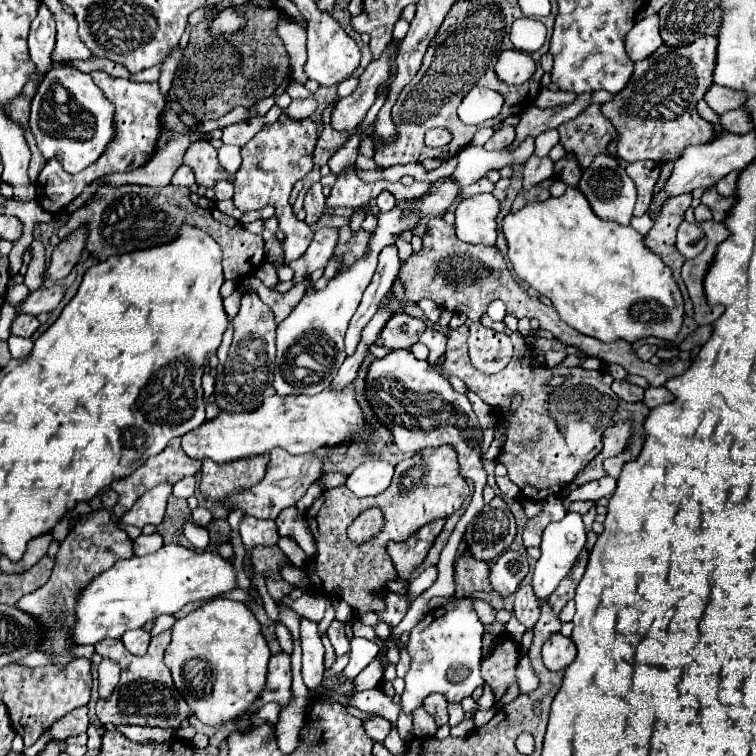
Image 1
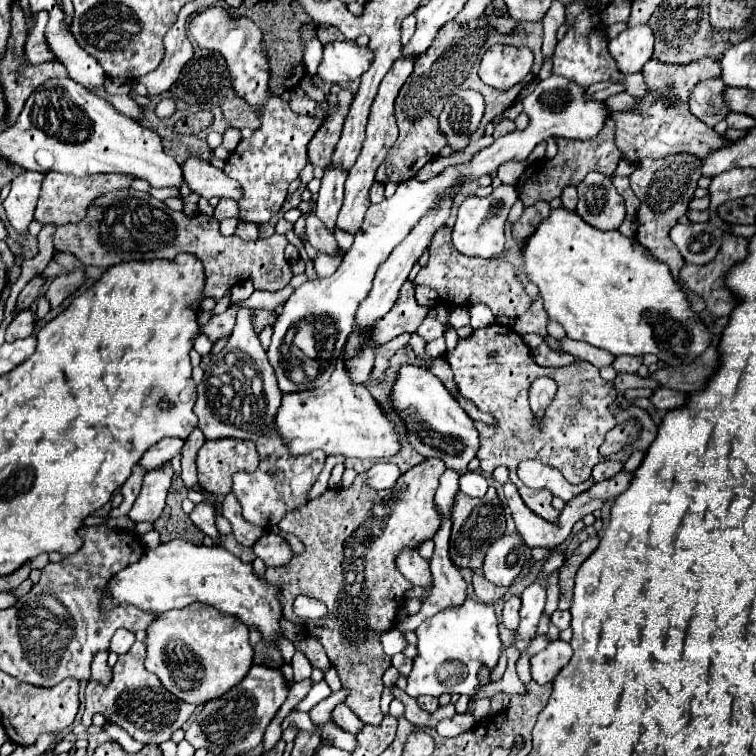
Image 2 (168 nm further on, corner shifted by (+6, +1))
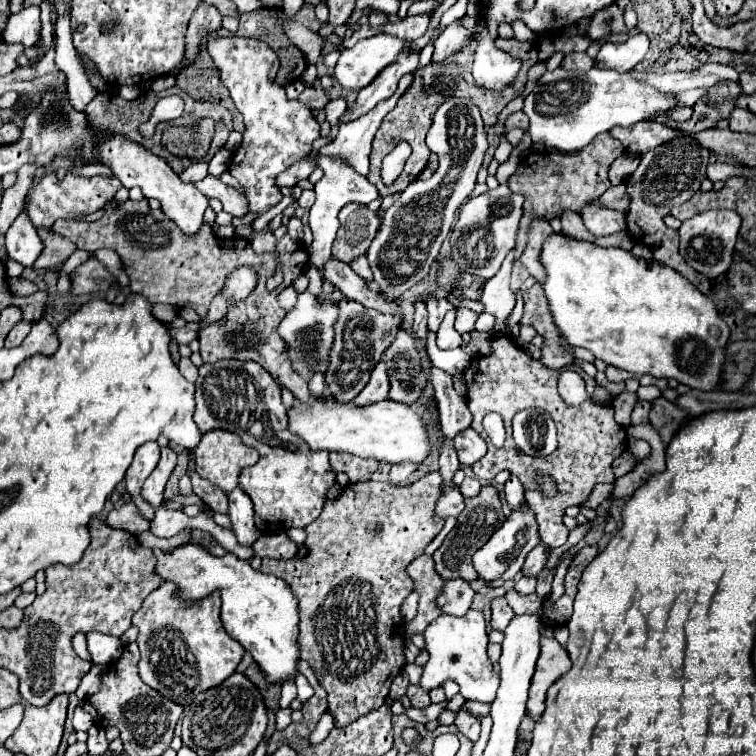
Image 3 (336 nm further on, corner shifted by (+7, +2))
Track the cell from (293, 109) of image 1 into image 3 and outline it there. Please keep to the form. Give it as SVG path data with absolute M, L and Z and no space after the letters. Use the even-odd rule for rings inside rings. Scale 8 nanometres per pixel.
M311 86L311 88L303 90L303 94L299 96L299 102L303 102L311 110L323 110L325 104L329 102L329 94L323 88Z

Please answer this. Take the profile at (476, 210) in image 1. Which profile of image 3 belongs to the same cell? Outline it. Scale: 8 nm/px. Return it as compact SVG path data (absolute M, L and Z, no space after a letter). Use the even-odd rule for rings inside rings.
M499 186L495 190L487 190L485 194L467 200L467 204L461 206L459 220L455 228L451 230L451 256L461 268L463 274L481 276L485 280L493 278L509 250L513 250L519 230L519 220L523 214L523 194L511 192L507 186Z

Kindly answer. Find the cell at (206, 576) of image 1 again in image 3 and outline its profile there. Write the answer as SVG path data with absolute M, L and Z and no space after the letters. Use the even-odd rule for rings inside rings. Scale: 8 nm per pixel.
M191 544L173 552L155 550L155 556L157 574L177 584L177 594L183 602L193 604L199 598L203 600L205 594L221 590L221 620L226 632L253 656L269 684L283 684L297 678L297 662L301 660L297 646L299 602L285 580L253 570L247 560L239 560L235 554L217 558L205 548Z

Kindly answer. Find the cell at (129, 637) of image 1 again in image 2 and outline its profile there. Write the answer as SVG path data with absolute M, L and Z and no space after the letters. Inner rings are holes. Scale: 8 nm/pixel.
M118 629L110 641L110 651L122 655L126 651L130 651L130 647L134 645L136 641L136 635L132 631L126 631L126 629Z

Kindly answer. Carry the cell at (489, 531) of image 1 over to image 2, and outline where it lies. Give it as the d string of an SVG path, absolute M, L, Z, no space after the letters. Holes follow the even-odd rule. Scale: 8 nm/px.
M490 487L488 493L482 499L472 499L468 495L462 495L462 491L456 495L454 509L452 509L452 537L450 537L450 557L454 565L468 567L468 569L480 569L482 559L486 557L486 551L494 539L500 539L506 531L506 519L502 503L496 495L496 489Z

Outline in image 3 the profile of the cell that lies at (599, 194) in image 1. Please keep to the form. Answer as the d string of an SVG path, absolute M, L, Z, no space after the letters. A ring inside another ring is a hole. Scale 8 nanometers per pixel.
M593 202L591 206L585 206L581 212L581 218L593 236L611 236L615 232L627 230L627 222L625 222L623 212L601 208L597 204L599 202Z

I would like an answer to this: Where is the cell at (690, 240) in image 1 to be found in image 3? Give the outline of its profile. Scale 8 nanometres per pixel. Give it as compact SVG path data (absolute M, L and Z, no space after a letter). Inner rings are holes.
M707 210L705 214L697 214L689 220L685 220L679 228L681 244L679 244L679 254L683 260L699 270L699 274L707 278L717 278L719 274L725 274L733 262L733 248L737 242L737 234L741 228L741 218L733 210Z

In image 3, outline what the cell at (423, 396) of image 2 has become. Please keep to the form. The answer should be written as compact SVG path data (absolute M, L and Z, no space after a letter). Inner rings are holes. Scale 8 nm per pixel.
M465 430L455 438L455 448L459 454L459 462L463 466L473 466L487 454L487 442L473 430Z

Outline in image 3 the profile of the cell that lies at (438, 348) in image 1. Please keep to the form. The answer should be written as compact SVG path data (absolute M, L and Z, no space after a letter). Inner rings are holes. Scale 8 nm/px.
M431 294L425 298L425 304L427 304L427 312L429 312L427 328L437 332L443 316L453 308L453 304L447 298L437 298L437 296L431 296Z

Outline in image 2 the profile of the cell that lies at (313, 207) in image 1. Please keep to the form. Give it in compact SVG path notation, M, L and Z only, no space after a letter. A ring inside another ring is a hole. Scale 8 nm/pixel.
M304 213L306 217L306 237L308 237L308 243L318 249L320 253L328 253L328 255L334 255L336 249L338 249L338 243L334 239L334 235L330 231L324 229L322 221L314 215L314 213Z

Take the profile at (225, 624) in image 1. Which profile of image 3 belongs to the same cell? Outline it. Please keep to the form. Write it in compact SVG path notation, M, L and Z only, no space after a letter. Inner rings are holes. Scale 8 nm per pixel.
M163 582L157 590L153 590L145 600L143 606L135 612L133 616L133 626L139 630L137 636L137 644L139 644L139 652L141 652L141 660L139 660L139 676L143 678L143 682L151 688L155 688L159 694L163 694L165 698L177 702L177 704L189 704L193 702L193 698L217 684L221 684L225 678L229 678L237 664L241 662L245 650L225 632L221 618L219 618L219 604L215 602L215 598L219 598L219 592L209 594L207 598L203 598L201 602L195 602L191 606L185 606L177 596L175 596L177 588L173 586L173 582Z

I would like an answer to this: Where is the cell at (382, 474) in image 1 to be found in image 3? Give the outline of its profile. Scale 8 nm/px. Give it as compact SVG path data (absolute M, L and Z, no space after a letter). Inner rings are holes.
M413 462L393 464L393 466L391 466L391 484L395 484L395 486L407 484L407 478L409 478L415 470L419 470L419 464L413 464Z

